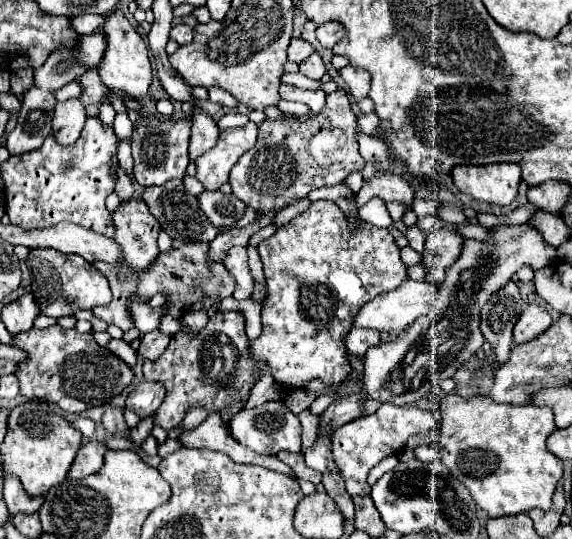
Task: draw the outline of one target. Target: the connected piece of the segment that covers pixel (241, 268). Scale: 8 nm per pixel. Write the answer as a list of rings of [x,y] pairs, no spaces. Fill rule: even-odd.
[[[233,247],[229,249],[225,259],[223,259],[223,263],[229,265],[229,271],[233,271],[235,281],[237,281],[233,297],[237,301],[249,299],[251,289],[253,289],[253,279],[251,279],[249,263],[247,263],[247,247]]]

